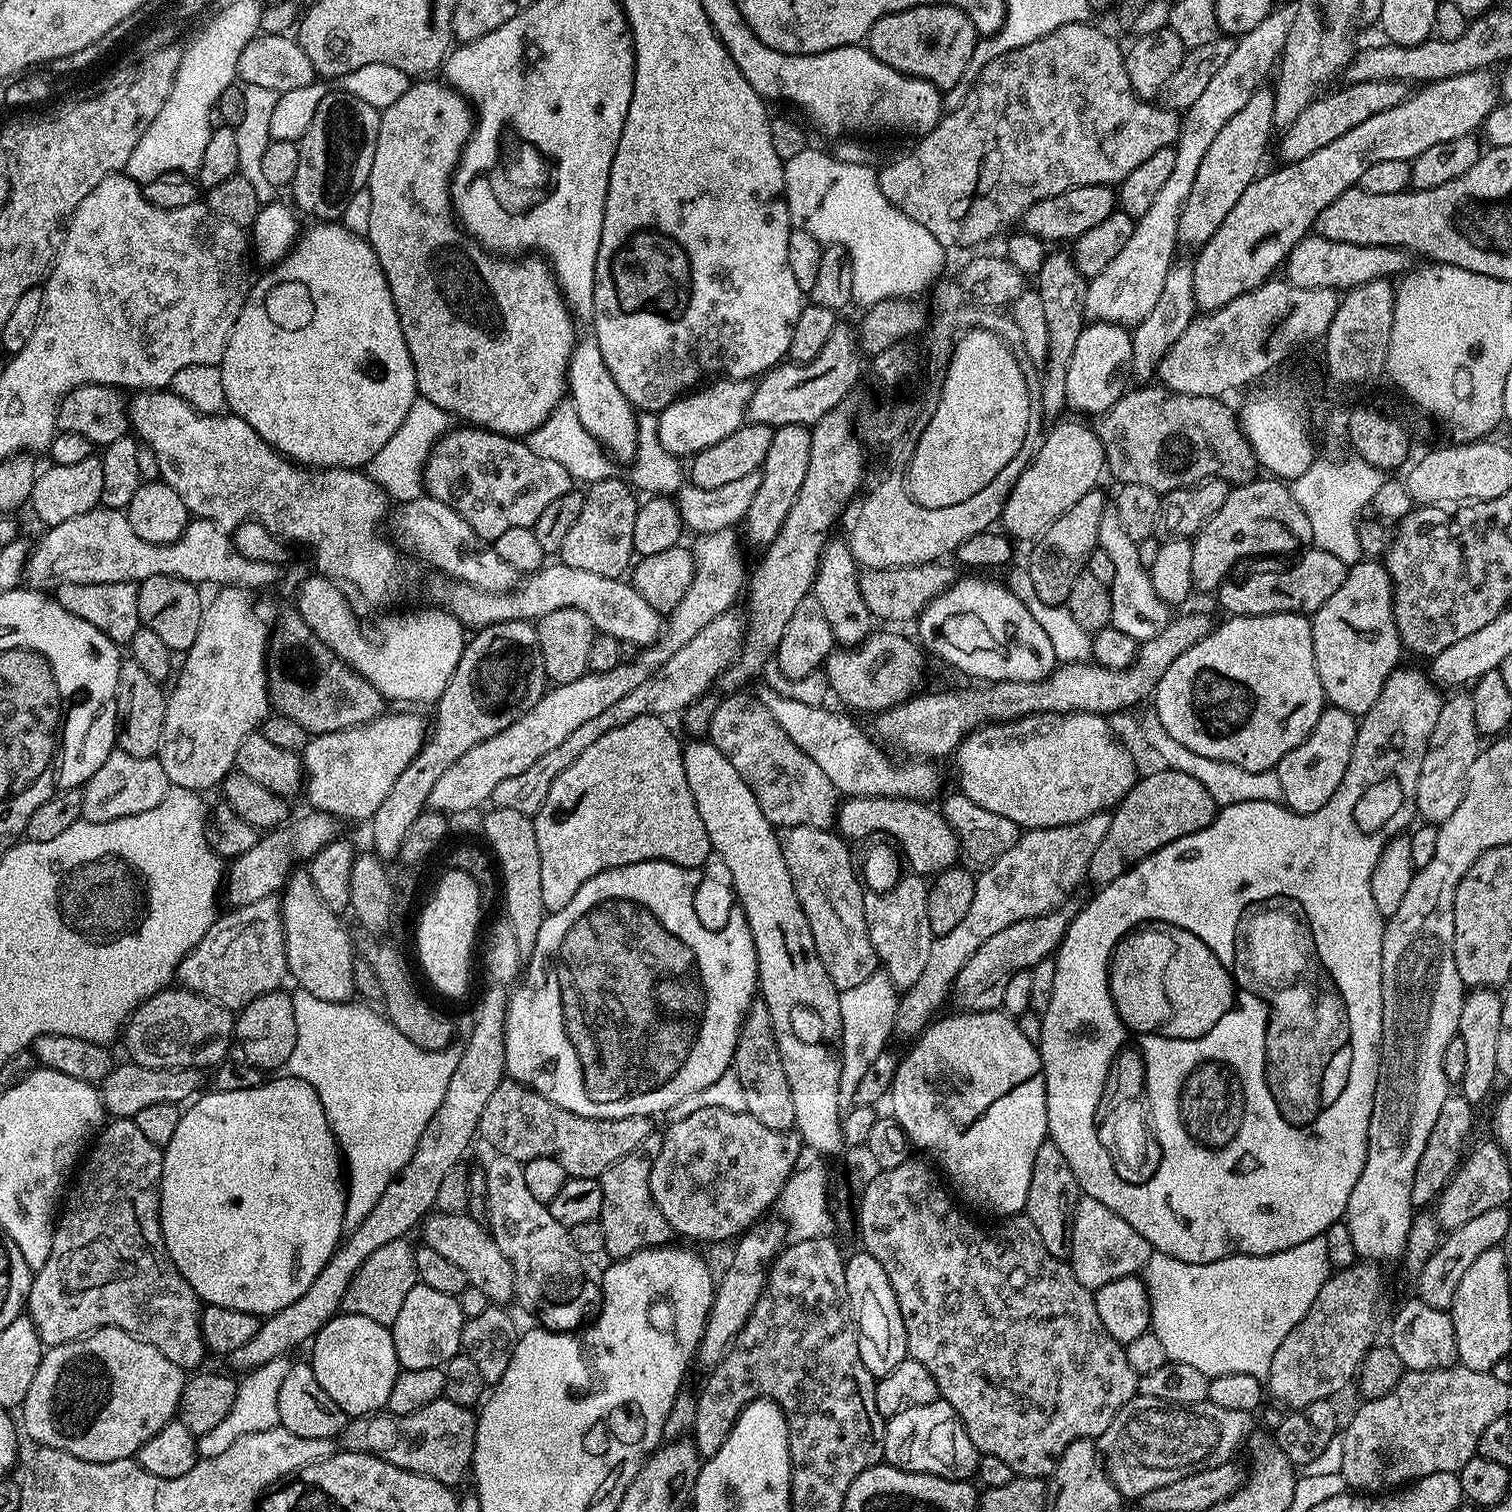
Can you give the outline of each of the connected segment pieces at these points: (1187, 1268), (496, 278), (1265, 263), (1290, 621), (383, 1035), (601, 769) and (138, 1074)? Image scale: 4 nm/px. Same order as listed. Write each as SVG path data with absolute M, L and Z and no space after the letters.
M1315 1236L1310 1238L1310 1242L1302 1242L1290 1250L1282 1250L1278 1254L1270 1254L1269 1256L1227 1256L1209 1264L1182 1262L1178 1258L1170 1258L1166 1254L1153 1251L1142 1273L1142 1279L1148 1288L1148 1297L1152 1307L1152 1327L1150 1331L1158 1334L1169 1360L1186 1362L1186 1366L1195 1366L1197 1370L1202 1370L1202 1374L1206 1374L1210 1378L1222 1374L1250 1374L1251 1376L1264 1378L1267 1377L1270 1370L1270 1362L1274 1362L1274 1354L1278 1354L1278 1346L1282 1346L1282 1338L1286 1338L1286 1334L1290 1334L1290 1330L1294 1330L1294 1326L1298 1326L1298 1322L1302 1322L1302 1318L1306 1318L1310 1306L1314 1306L1314 1298L1318 1298L1318 1290L1322 1290L1322 1286L1328 1281L1332 1271L1330 1254L1326 1254L1326 1242L1323 1236Z
M424 78L413 83L394 102L394 106L380 112L378 126L378 142L374 146L374 162L370 166L368 183L370 194L370 230L367 234L368 245L378 254L378 262L386 274L386 282L390 286L390 294L394 298L394 306L398 310L398 322L402 326L402 334L406 338L406 346L410 350L412 365L416 371L416 391L425 396L434 406L446 410L449 417L458 419L468 426L487 428L490 432L501 432L513 438L527 437L553 412L557 404L566 396L566 377L568 363L572 357L574 339L572 340L572 319L564 293L557 284L555 275L547 261L536 254L524 254L519 258L501 258L480 247L475 240L462 234L452 207L452 176L456 165L460 163L460 154L464 143L474 131L474 108L465 97L447 83L435 84L432 78Z
M1477 70L1425 84L1405 96L1402 102L1398 102L1398 106L1390 106L1390 110L1382 110L1382 114L1366 118L1366 122L1354 126L1354 130L1346 130L1342 138L1334 138L1334 142L1322 146L1322 150L1314 150L1310 158L1284 164L1277 172L1265 171L1250 182L1250 186L1243 191L1226 218L1222 219L1222 226L1218 226L1218 230L1214 230L1211 238L1199 249L1200 257L1194 260L1192 273L1197 309L1204 314L1215 312L1216 309L1234 302L1234 298L1266 283L1275 273L1272 271L1275 268L1277 271L1287 260L1290 250L1294 250L1298 241L1313 231L1318 214L1326 210L1326 206L1330 206L1330 202L1334 202L1338 194L1348 188L1357 187L1362 174L1366 174L1366 170L1370 170L1374 162L1411 162L1418 154L1430 150L1430 146L1438 146L1438 142L1450 142L1454 138L1473 135L1498 103L1498 80L1492 74L1488 70Z
M1279 612L1269 616L1233 616L1225 621L1225 624L1217 623L1209 636L1202 638L1202 642L1190 646L1186 654L1178 654L1178 658L1170 662L1170 670L1162 674L1154 693L1154 701L1156 700L1154 716L1164 727L1166 734L1174 738L1174 742L1182 742L1182 746L1186 746L1186 750L1194 750L1194 754L1202 754L1202 758L1230 762L1234 766L1242 766L1242 770L1266 772L1275 769L1276 763L1283 756L1290 754L1290 750L1297 748L1312 733L1326 707L1322 682L1318 682L1318 670L1314 666L1312 621L1307 615L1298 612Z
M303 990L293 991L291 998L294 1002L294 1022L298 1022L298 1038L286 1068L291 1075L314 1086L322 1102L322 1110L326 1110L330 1130L346 1169L344 1227L351 1230L364 1221L374 1206L378 1206L378 1200L386 1194L386 1186L390 1186L406 1162L414 1158L422 1130L426 1130L430 1118L434 1118L433 1111L442 1106L441 1099L446 1098L446 1086L450 1086L449 1079L454 1075L461 1049L449 1046L433 1054L430 1050L414 1046L414 1042L407 1040L406 1034L395 1031L383 1015L363 1016L353 1006L326 1002Z
M659 716L634 718L630 722L626 722L626 726L618 726L614 730L610 730L610 734L602 734L602 738L598 738L598 742L592 743L582 754L578 754L578 758L574 758L574 762L570 762L570 766L566 766L566 770L562 770L562 774L558 774L558 778L554 778L554 782L546 794L546 802L542 802L542 806L534 817L538 834L538 855L542 857L542 902L545 913L562 910L562 906L567 906L570 903L570 898L574 898L574 894L578 894L578 890L587 880L611 868L621 868L647 860L665 860L674 862L683 868L703 869L706 858L712 853L710 834L706 834L706 826L702 826L702 818L698 815L698 806L694 806L694 794L690 794L690 782L686 782L682 740L679 740L668 729L668 724L667 719Z
M131 1062L117 1063L99 1085L100 1094L104 1097L105 1113L112 1118L135 1118L138 1110L155 1106L157 1102L183 1105L205 1087L204 1075L198 1068L151 1068Z

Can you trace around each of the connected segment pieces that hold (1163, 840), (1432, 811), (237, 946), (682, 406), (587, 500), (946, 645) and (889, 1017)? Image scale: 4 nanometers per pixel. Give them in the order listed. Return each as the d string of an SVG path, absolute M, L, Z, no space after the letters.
M1167 766L1161 767L1161 772L1152 772L1149 776L1141 775L1136 781L1136 785L1129 790L1126 798L1116 805L1111 813L1112 821L1107 828L1102 842L1098 842L1098 850L1094 850L1094 855L1090 858L1086 876L1093 880L1096 886L1103 886L1118 878L1123 872L1145 860L1150 854L1162 850L1162 846L1170 846L1178 838L1186 838L1186 834L1194 834L1206 826L1212 824L1212 819L1216 816L1218 806L1214 798L1206 791L1206 786L1202 782L1197 782L1190 778L1190 774L1182 774L1178 770Z
M1460 690L1449 696L1452 697L1449 700L1447 697L1440 705L1438 722L1434 722L1430 742L1426 746L1426 758L1422 758L1422 774L1418 774L1416 795L1419 819L1423 823L1437 826L1446 822L1446 818L1450 818L1454 810L1458 810L1458 802L1462 802L1464 788L1468 785L1470 766L1474 766L1474 758L1482 751L1482 737L1474 722L1471 695Z
M267 896L258 902L250 902L241 908L232 908L221 915L210 926L208 933L180 960L176 967L175 979L190 992L210 998L223 1008L239 1010L254 1002L256 996L277 991L288 976L288 959L284 941L284 923L280 917L280 901L276 896Z
M716 378L681 396L658 414L656 425L662 446L672 456L691 458L706 446L722 442L726 434L734 434L745 423L753 387L752 380Z
M616 479L600 480L584 492L582 514L578 514L574 526L570 526L566 542L562 542L558 553L559 559L566 566L617 578L623 577L629 571L634 560L632 547L638 499L636 500L637 493L633 485L627 479Z
M968 574L968 577L957 579L955 584L949 586L938 598L934 598L924 607L924 611L918 617L918 625L920 624L920 636L918 640L925 649L929 648L936 656L941 656L946 663L952 668L957 668L964 676L973 676L976 682L995 682L998 680L1009 680L1010 682L1039 682L1047 676L1052 675L1058 667L1058 661L1054 654L1054 649L1050 646L1050 638L1046 638L1046 633L1042 631L1042 626L1038 626L1038 622L1034 622L1034 614L1030 614L1030 610L1026 610L1026 606L1022 606L1022 602L1018 602L1018 598L1014 598L1014 594L1003 583L995 584L992 580L983 580L983 575Z
M877 970L858 986L840 992L840 1013L842 1014L842 1078L840 1079L840 1099L844 1102L854 1101L854 1090L858 1082L866 1075L870 1067L888 1047L888 1039L893 1039L896 1026L896 1011L900 1005L900 996L882 970Z

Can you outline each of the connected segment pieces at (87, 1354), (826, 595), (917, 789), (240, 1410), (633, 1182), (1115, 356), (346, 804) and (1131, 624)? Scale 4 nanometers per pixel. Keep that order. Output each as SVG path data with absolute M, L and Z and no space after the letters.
M97 1328L79 1340L45 1351L22 1405L22 1432L25 1437L37 1440L37 1445L69 1452L86 1462L105 1464L130 1460L177 1415L185 1383L185 1369L174 1366L162 1350L121 1328Z
M829 539L824 548L810 594L818 598L818 606L822 606L822 614L826 614L826 622L830 622L830 630L834 634L836 644L855 646L872 633L874 618L860 593L860 572L856 559L852 556L847 543L843 539L836 539Z
M769 686L762 688L761 692L758 692L760 703L772 715L774 722L778 722L778 726L782 726L786 734L790 734L794 746L798 746L807 756L814 758L814 762L822 769L822 774L830 778L837 793L848 798L903 796L906 800L928 802L939 790L940 776L936 773L935 763L913 759L911 762L904 762L908 764L895 764L887 756L889 753L851 720L853 719L851 715L843 711L831 712L827 706L807 705L806 702L795 700L792 695L776 692Z
M288 1356L270 1358L261 1368L249 1371L243 1381L239 1381L234 1406L230 1406L230 1414L214 1426L206 1435L199 1437L196 1442L196 1451L203 1458L215 1458L222 1454L233 1442L238 1442L242 1434L258 1434L258 1430L270 1430L279 1425L278 1418L278 1390L282 1390L282 1382L291 1370L293 1361Z
M654 1130L638 1150L626 1154L614 1166L610 1166L599 1176L602 1186L602 1210L600 1211L600 1225L602 1234L606 1234L604 1252L612 1260L624 1260L630 1254L640 1251L642 1248L655 1248L669 1243L668 1239L673 1239L674 1233L670 1222L662 1218L662 1210L652 1197L650 1190L650 1170L652 1169L652 1159L658 1154L662 1146L662 1135Z
M1089 323L1074 342L1074 354L1066 370L1067 407L1076 412L1108 412L1124 395L1131 376L1131 331L1121 323Z
M419 711L391 712L374 717L365 724L356 724L341 732L321 732L313 735L302 753L304 775L306 777L306 792L313 809L335 816L337 821L364 820L371 821L372 815L382 806L386 794L390 794L390 786L398 779L398 774L410 766L413 758L420 753L420 748L426 739L426 720L419 716Z
M1105 507L1102 514L1102 526L1098 526L1098 547L1106 550L1114 565L1114 582L1110 586L1112 597L1111 627L1122 630L1122 634L1130 634L1138 642L1143 642L1162 634L1170 623L1170 605L1162 602L1154 592L1154 582L1150 580L1148 564L1140 557L1141 545L1126 534L1122 522L1118 522L1115 507Z

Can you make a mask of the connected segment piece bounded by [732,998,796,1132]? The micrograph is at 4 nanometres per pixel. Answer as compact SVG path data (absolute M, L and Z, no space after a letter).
M753 999L744 1015L740 1036L736 1039L736 1052L732 1055L732 1068L738 1074L738 1082L742 1082L742 1091L746 1093L746 1112L758 1118L762 1126L770 1126L770 1130L787 1132L795 1129L794 1094L790 1090L790 1082L786 1082L786 1070L782 1070L770 1010L763 999Z

